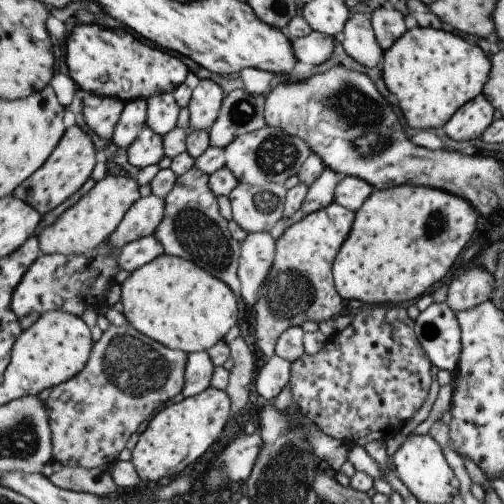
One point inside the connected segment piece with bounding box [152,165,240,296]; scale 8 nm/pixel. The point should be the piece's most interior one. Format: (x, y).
(191, 228)

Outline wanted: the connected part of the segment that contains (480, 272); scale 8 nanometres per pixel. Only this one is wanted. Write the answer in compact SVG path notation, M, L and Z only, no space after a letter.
M469 266L449 282L445 302L454 312L476 307L488 300L495 283L493 275L486 270Z

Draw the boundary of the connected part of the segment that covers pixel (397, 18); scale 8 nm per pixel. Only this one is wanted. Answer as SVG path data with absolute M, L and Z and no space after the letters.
M382 6L370 14L371 28L379 46L388 49L405 31L404 17L394 7Z

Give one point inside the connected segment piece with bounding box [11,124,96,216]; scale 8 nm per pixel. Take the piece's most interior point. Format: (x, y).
(70, 163)

